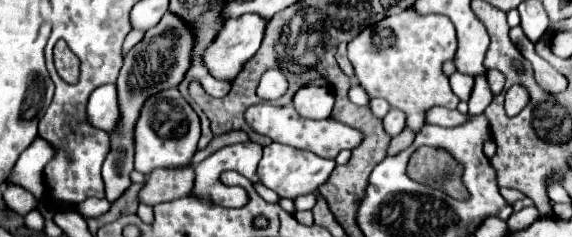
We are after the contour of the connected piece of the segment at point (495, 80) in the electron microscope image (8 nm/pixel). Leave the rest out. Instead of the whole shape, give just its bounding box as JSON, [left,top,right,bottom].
[486,70,504,94]

